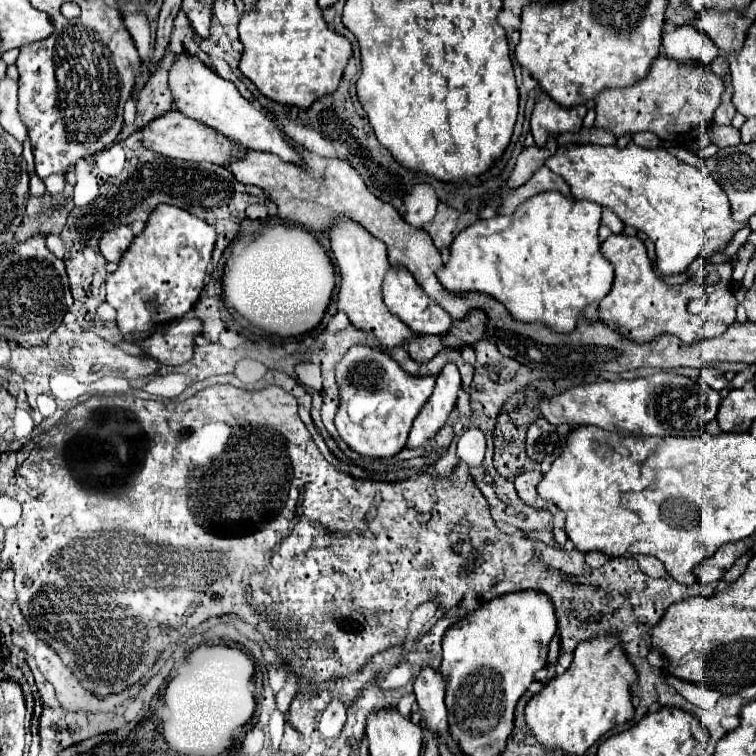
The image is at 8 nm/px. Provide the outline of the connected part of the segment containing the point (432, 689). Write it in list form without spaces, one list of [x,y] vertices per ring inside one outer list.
[[[429,665],[421,667],[419,675],[415,677],[413,691],[417,695],[417,705],[425,713],[427,729],[435,733],[447,731],[447,709],[443,703],[445,697],[443,675],[439,675],[439,671],[431,669]]]

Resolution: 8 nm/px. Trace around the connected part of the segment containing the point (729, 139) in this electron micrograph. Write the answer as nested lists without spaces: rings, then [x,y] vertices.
[[[715,125],[711,127],[709,131],[709,141],[715,143],[717,147],[731,147],[731,145],[739,145],[741,139],[739,139],[739,131],[735,127],[721,127],[721,125]]]

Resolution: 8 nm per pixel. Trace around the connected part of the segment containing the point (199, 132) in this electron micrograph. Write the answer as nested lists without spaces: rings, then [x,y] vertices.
[[[167,111],[161,117],[155,117],[153,121],[149,121],[143,129],[143,147],[157,151],[165,157],[173,157],[173,159],[187,159],[187,161],[211,161],[215,165],[227,165],[231,161],[231,157],[239,157],[243,155],[243,147],[229,141],[227,137],[215,133],[213,129],[209,129],[203,123],[197,123],[195,119],[187,119],[183,117],[179,111]]]

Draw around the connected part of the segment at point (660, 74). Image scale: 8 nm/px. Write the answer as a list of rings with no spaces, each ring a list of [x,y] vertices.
[[[659,53],[645,79],[623,89],[603,89],[595,97],[595,127],[609,129],[617,137],[651,131],[663,141],[677,141],[677,137],[691,131],[697,123],[709,123],[713,119],[723,91],[725,85],[721,77],[715,75],[709,65],[679,63]]]

